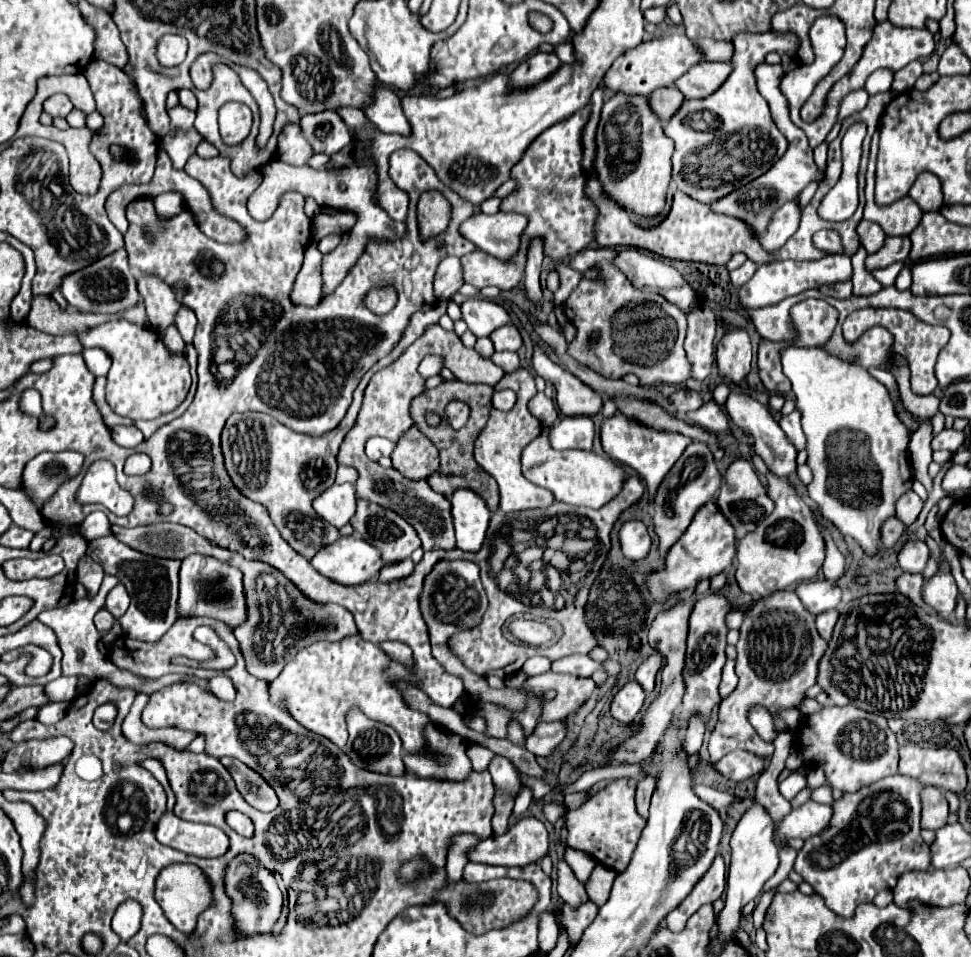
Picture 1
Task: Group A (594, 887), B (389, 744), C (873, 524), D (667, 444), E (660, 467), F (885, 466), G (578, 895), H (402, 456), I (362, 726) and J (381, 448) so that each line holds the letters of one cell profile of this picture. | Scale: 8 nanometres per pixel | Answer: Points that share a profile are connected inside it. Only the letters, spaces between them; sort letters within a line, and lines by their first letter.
A
B I
C F
D E
G
H
J

